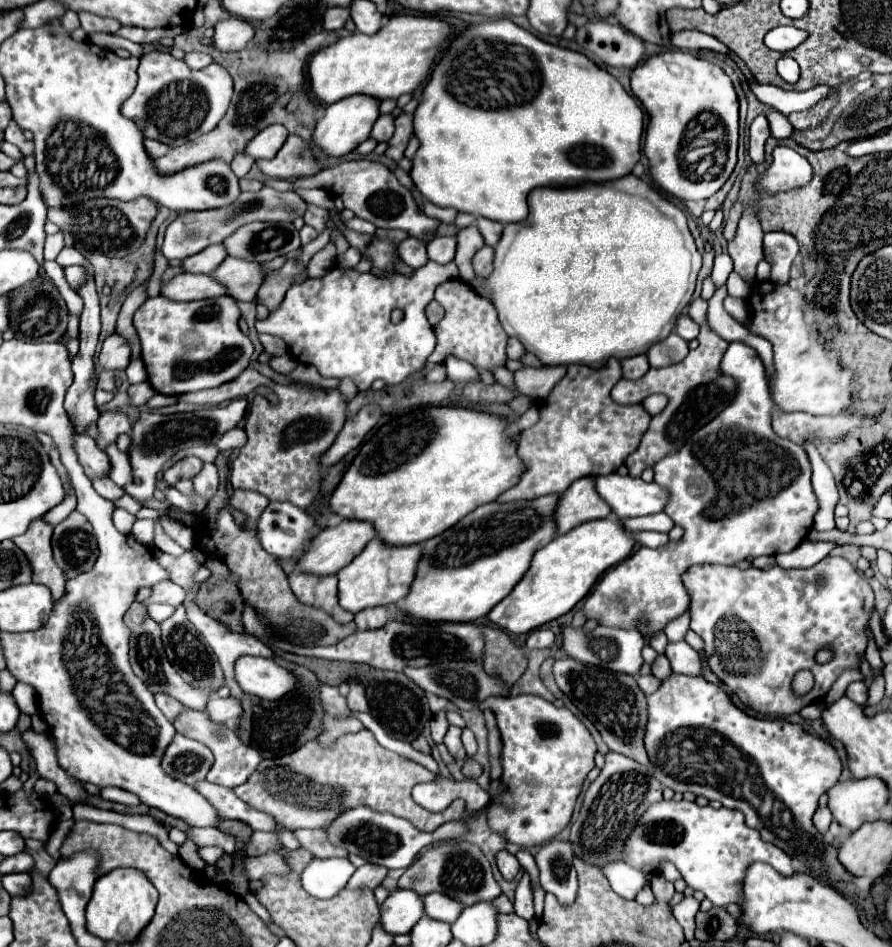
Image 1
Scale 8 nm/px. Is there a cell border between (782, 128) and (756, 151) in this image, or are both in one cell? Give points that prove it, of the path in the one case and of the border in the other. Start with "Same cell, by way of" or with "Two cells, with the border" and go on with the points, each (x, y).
Two cells, with the border (765, 114), (770, 126), (771, 136)

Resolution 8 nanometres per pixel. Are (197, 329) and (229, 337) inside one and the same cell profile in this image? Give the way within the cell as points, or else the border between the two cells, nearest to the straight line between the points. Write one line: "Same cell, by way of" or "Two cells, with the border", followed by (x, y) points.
Same cell, by way of (213, 335)

